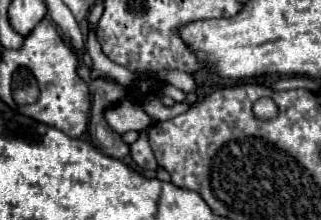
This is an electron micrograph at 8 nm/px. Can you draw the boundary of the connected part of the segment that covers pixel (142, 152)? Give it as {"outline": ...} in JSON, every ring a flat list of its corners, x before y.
{"outline":[[146,129,140,131,136,143,130,145,130,155,132,155,132,159,136,161,136,165,140,169,144,169,144,171,148,171,148,169,156,171,158,169,158,163,154,159,154,153,152,153,152,149,148,145,148,131]]}

